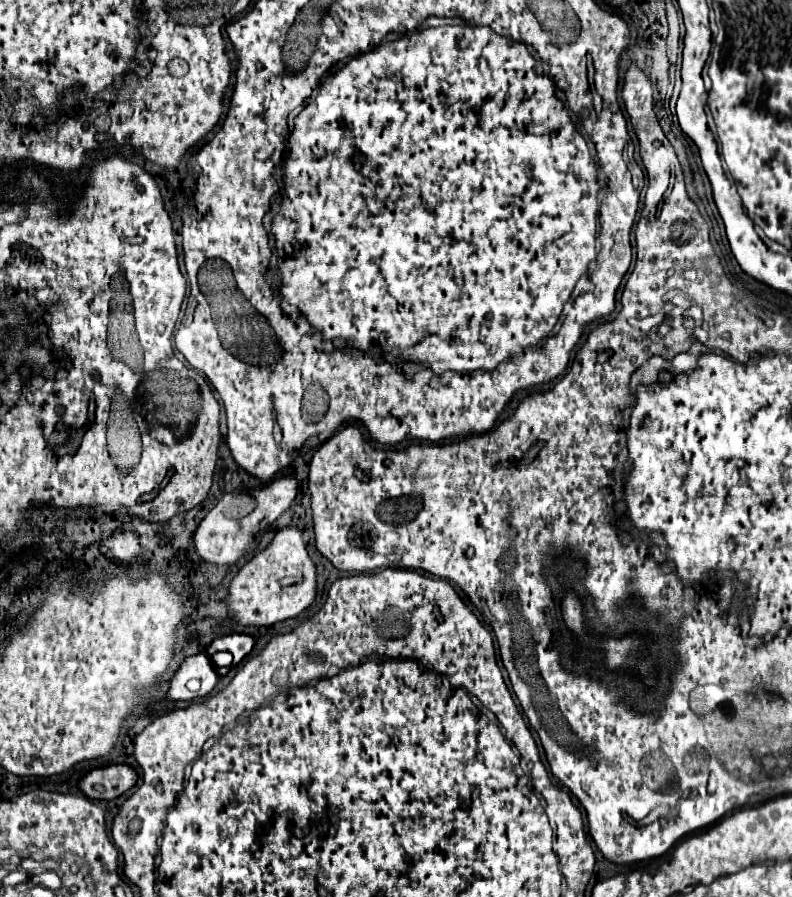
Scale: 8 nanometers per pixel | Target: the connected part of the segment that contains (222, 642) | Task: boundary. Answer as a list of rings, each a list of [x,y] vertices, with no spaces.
[[[228,634],[228,636],[216,638],[216,640],[208,646],[206,654],[212,656],[212,654],[216,654],[216,652],[220,652],[220,650],[232,652],[232,656],[234,656],[232,668],[234,668],[234,666],[238,666],[238,664],[252,652],[254,644],[256,644],[256,640],[254,640],[254,636],[250,636],[250,634]]]

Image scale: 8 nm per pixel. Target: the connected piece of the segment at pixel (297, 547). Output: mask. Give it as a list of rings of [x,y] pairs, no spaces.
[[[286,526],[276,532],[272,542],[254,554],[230,584],[230,612],[242,626],[272,626],[276,622],[296,618],[316,598],[316,566],[308,556],[298,526]]]

